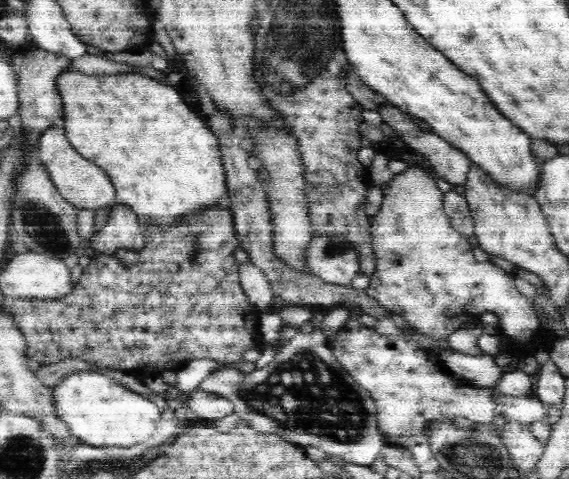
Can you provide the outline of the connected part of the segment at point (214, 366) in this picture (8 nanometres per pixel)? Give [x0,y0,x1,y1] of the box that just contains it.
[174,359,245,394]

